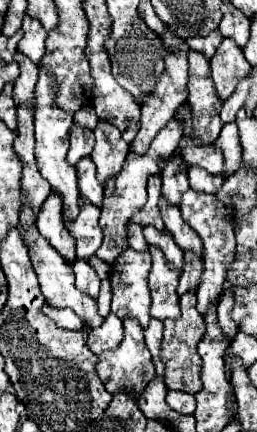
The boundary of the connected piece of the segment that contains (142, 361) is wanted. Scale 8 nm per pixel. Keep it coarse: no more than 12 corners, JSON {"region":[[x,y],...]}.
{"region":[[123,319],[119,347],[99,355],[109,393],[139,399],[155,377],[143,327]]}

